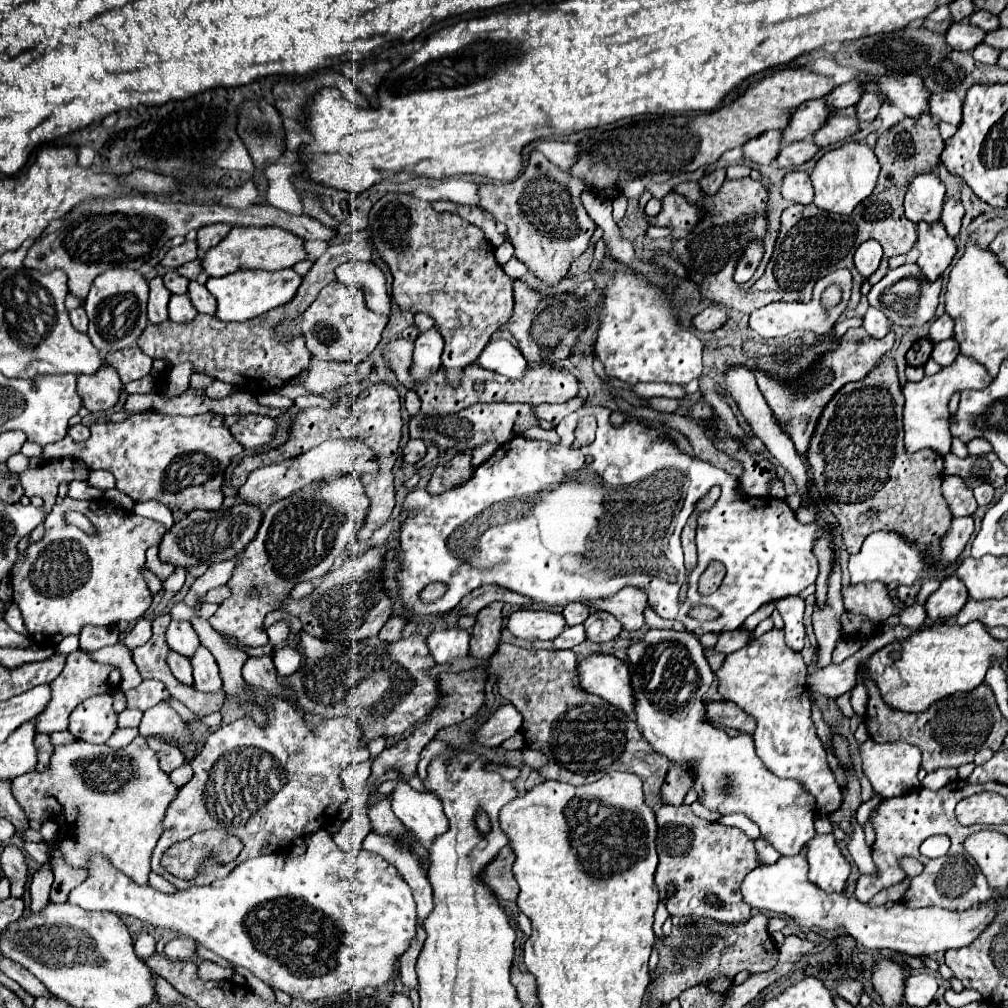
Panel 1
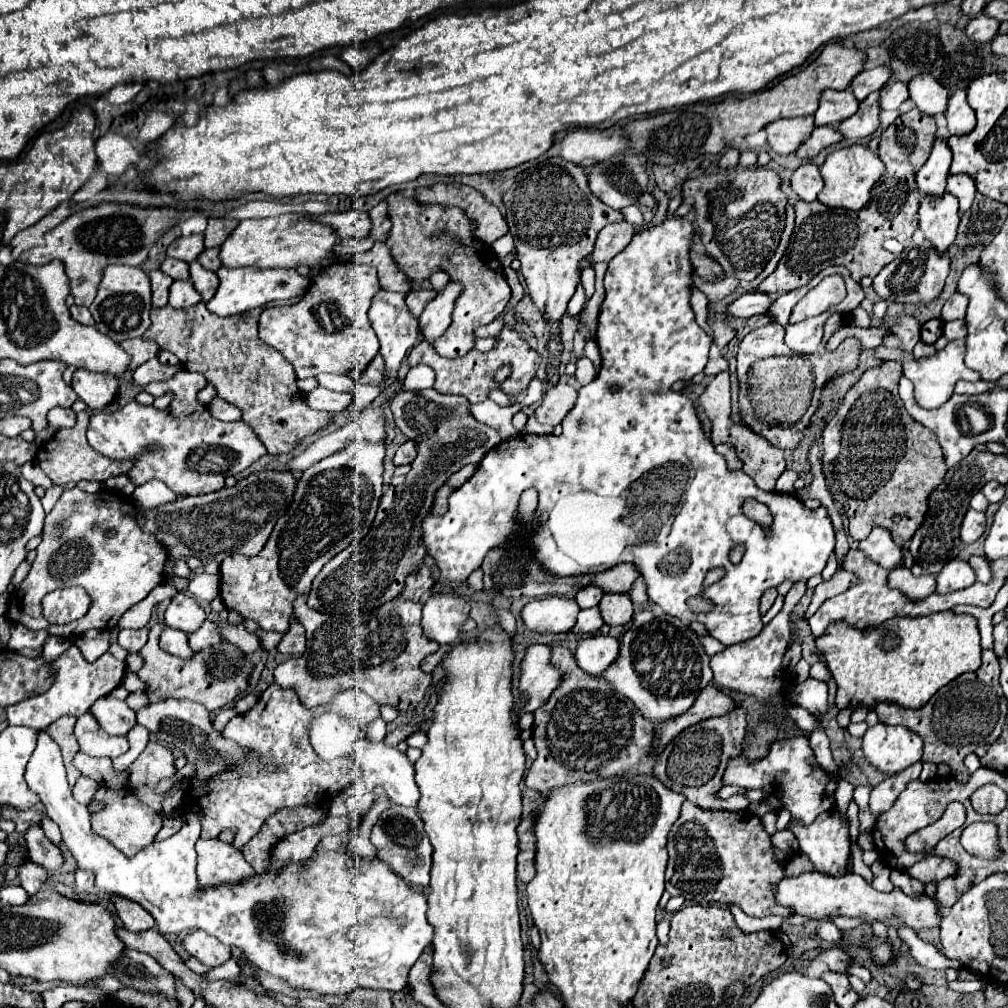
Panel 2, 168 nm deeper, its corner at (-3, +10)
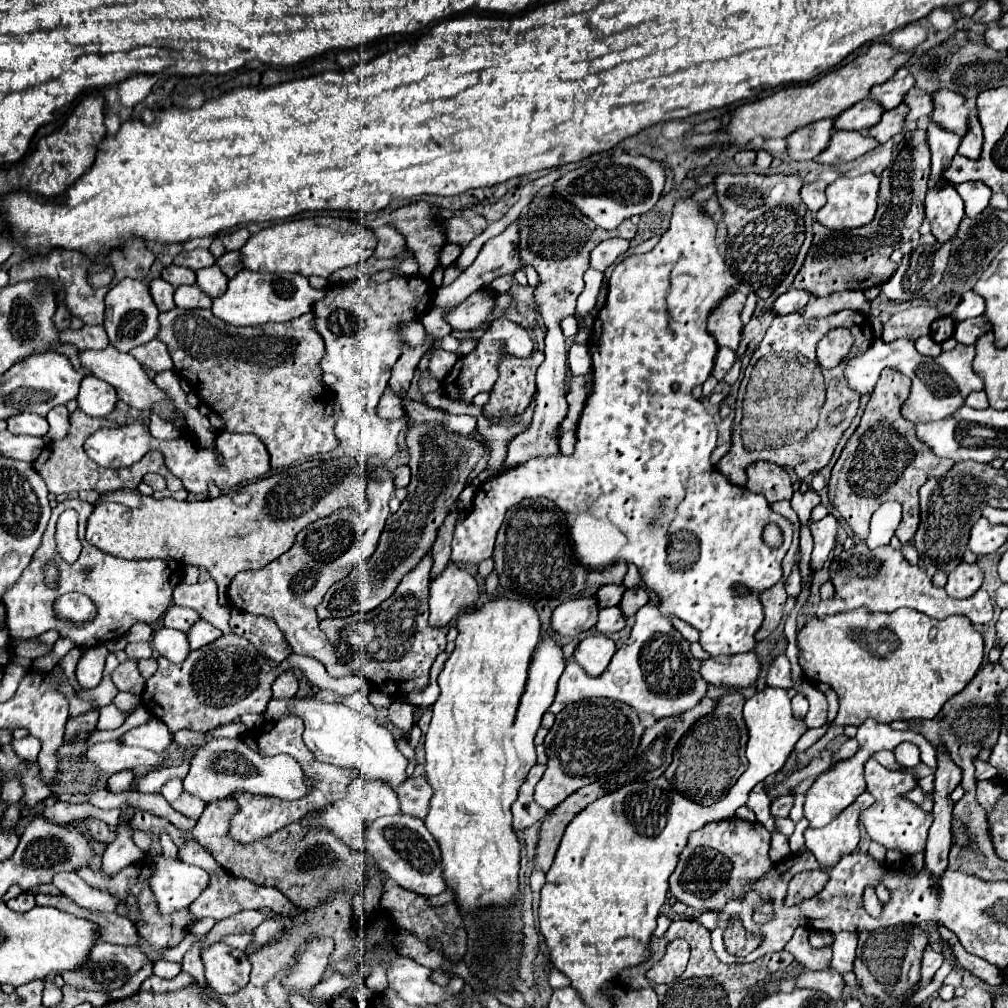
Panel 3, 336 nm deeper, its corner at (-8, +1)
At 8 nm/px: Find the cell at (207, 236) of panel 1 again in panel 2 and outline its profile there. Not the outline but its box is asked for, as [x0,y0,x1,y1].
[206,217,238,247]

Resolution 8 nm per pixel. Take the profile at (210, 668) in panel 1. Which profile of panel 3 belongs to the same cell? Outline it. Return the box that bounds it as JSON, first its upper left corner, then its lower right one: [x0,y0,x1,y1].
[187,620,221,650]

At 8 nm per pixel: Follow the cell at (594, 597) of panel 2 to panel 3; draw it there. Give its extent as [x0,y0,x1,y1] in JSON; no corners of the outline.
[595,584,625,608]

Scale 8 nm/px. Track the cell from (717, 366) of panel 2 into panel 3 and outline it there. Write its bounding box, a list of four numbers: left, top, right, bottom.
[713,346,735,380]

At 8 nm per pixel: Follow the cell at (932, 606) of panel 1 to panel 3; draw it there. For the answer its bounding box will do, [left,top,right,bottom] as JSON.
[945,562,983,598]

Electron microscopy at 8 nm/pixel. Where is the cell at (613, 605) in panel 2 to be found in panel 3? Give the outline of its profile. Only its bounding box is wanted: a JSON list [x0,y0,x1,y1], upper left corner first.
[619,588,649,622]

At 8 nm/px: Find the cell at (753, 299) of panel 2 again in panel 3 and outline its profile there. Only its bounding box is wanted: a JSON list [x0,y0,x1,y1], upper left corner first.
[771,290,809,316]

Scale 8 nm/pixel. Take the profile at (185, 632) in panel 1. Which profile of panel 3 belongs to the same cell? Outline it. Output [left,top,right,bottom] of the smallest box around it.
[163,606,199,632]

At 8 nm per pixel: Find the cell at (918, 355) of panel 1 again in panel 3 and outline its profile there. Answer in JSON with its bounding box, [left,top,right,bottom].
[931,316,955,342]

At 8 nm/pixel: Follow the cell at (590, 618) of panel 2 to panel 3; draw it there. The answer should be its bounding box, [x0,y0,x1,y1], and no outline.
[593,606,625,636]

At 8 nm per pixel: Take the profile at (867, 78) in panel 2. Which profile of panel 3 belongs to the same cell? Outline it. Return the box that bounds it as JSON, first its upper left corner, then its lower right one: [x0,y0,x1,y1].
[871,76,913,110]

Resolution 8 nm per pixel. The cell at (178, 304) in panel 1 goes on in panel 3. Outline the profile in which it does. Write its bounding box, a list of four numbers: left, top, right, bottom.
[175,286,211,310]

